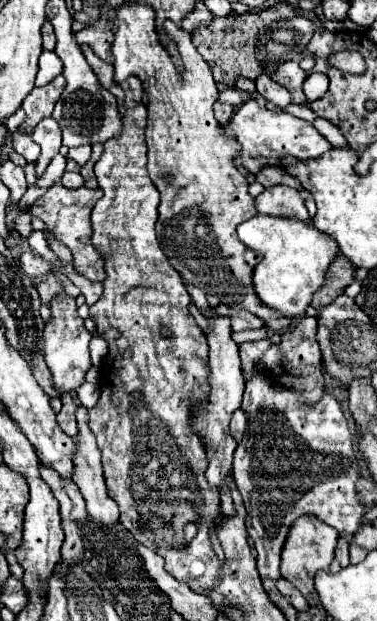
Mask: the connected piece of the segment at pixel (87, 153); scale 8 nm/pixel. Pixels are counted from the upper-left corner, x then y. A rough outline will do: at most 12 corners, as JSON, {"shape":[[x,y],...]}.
{"shape":[[91,147],[69,149],[69,159],[85,165],[91,157]]}

